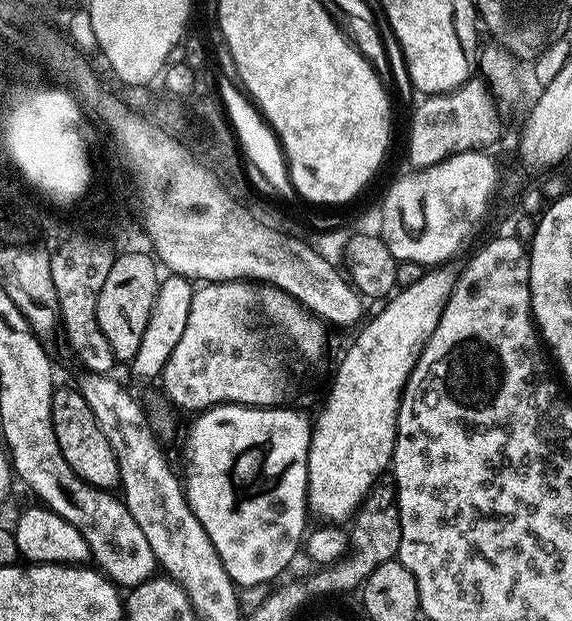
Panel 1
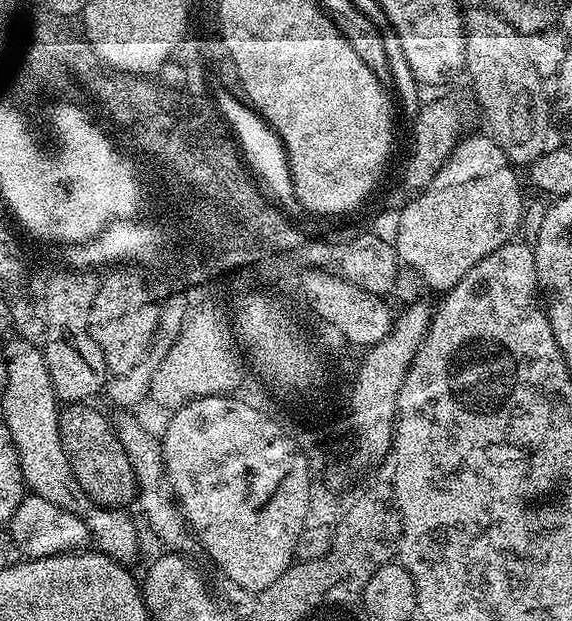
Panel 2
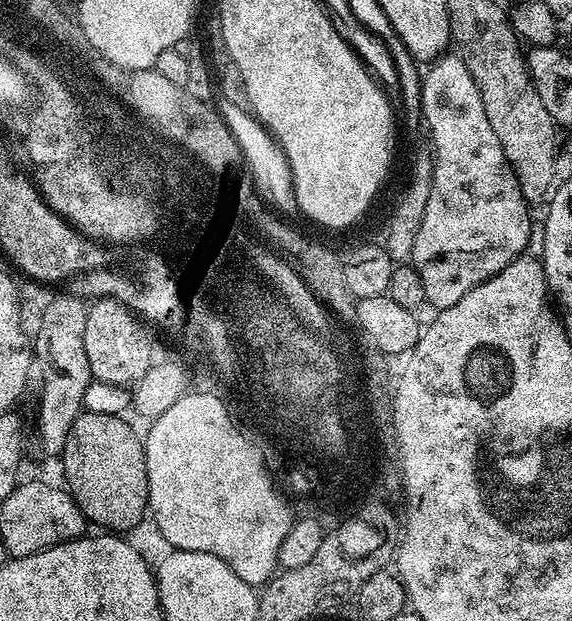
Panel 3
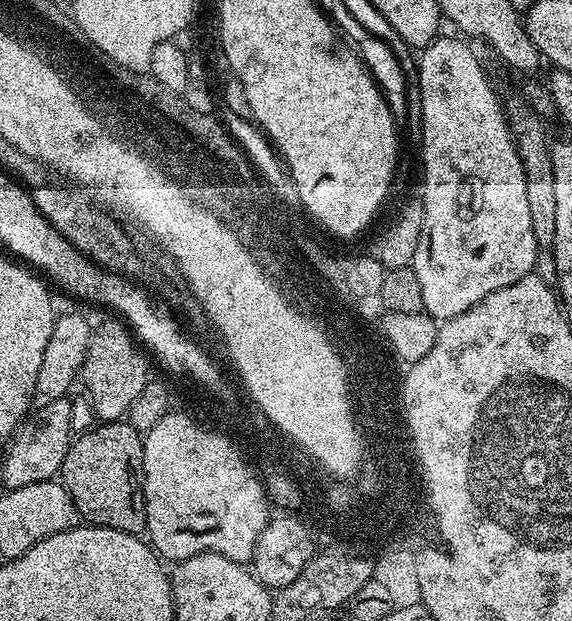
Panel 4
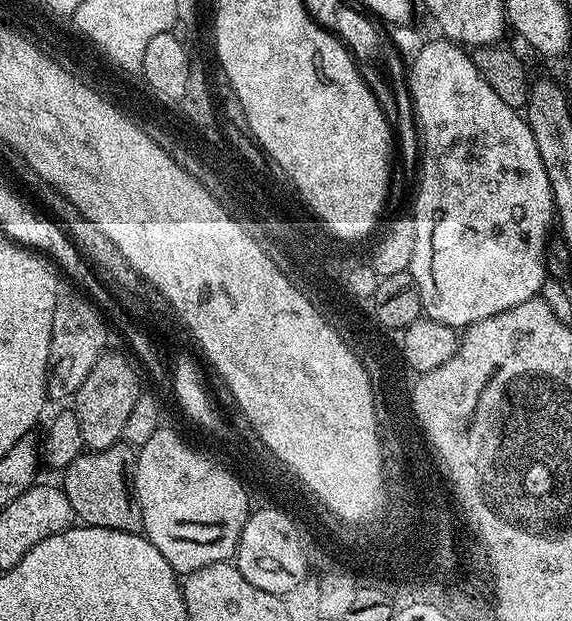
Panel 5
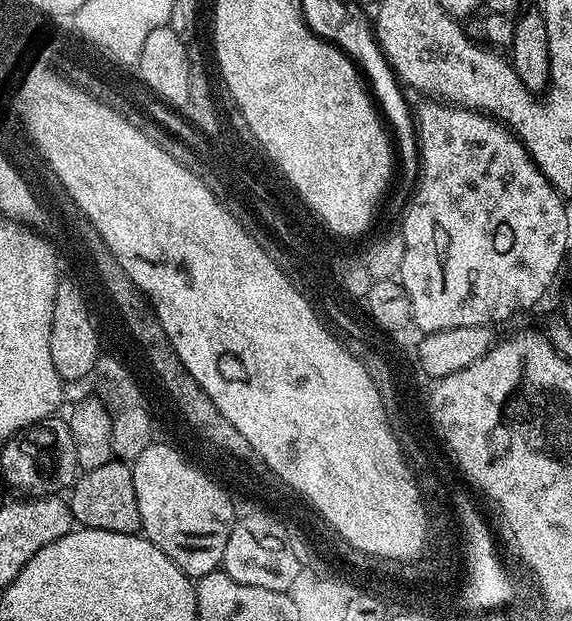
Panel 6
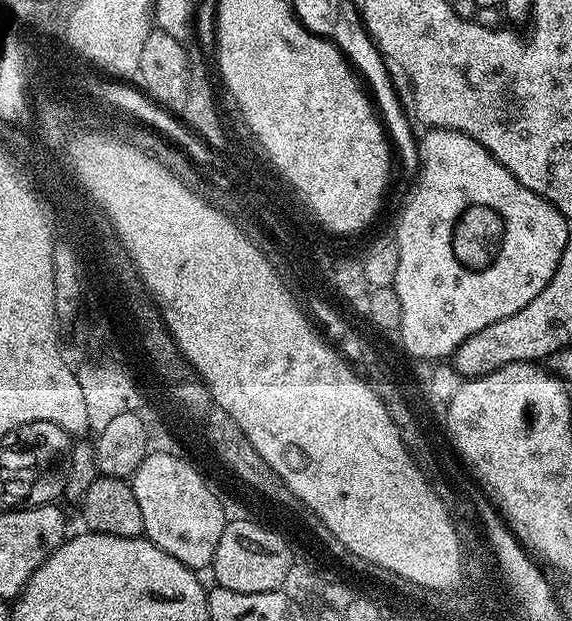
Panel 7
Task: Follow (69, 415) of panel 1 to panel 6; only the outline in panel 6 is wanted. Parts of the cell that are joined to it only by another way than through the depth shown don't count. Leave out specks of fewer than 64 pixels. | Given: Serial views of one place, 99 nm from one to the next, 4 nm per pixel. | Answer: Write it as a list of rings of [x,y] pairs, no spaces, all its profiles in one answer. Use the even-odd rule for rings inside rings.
[[[113,458],[106,466],[98,466],[98,470],[84,472],[70,489],[70,507],[73,521],[85,528],[131,536],[141,531],[132,469],[123,460]]]

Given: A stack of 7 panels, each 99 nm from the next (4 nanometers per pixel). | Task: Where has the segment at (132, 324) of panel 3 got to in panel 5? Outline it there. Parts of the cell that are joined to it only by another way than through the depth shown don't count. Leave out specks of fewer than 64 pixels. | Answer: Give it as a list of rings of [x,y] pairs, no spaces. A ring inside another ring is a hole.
[[[111,350],[99,356],[74,397],[74,411],[78,430],[82,430],[84,448],[97,452],[117,444],[124,435],[126,418],[130,418],[130,410],[134,410],[134,402],[141,395],[140,380],[126,357]]]

